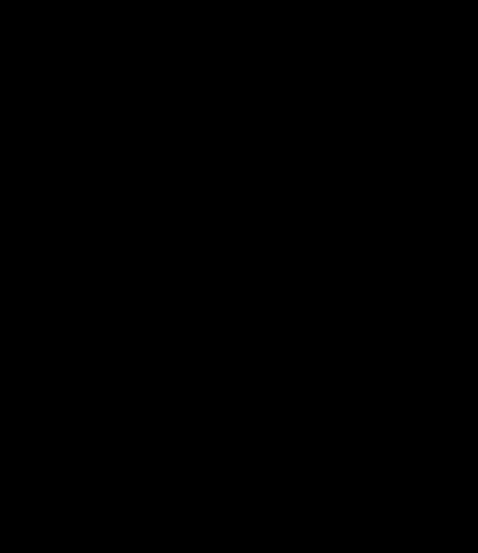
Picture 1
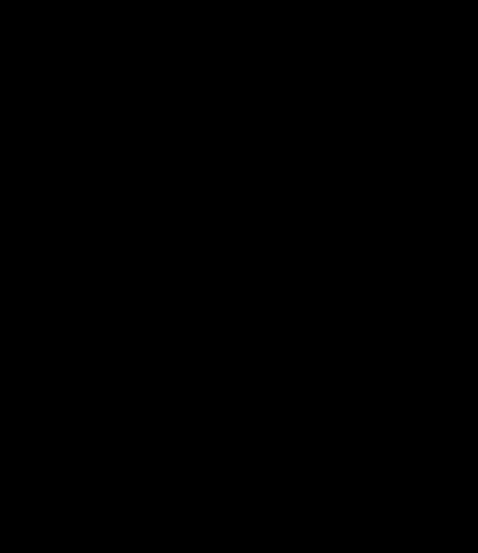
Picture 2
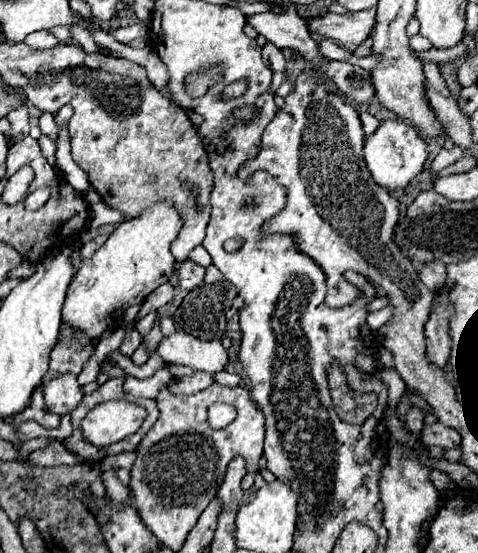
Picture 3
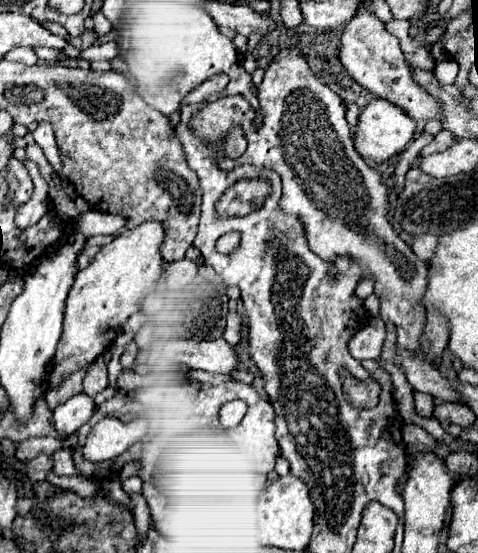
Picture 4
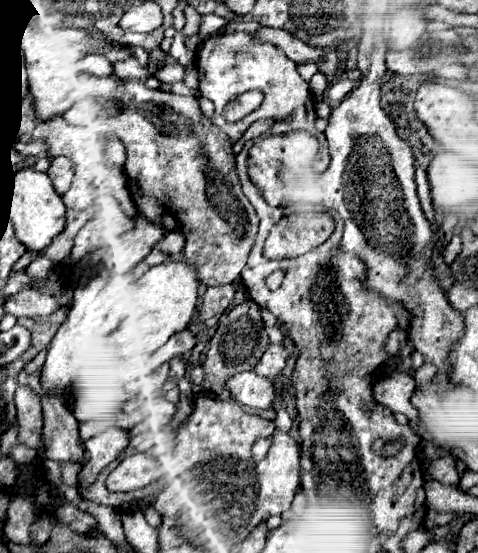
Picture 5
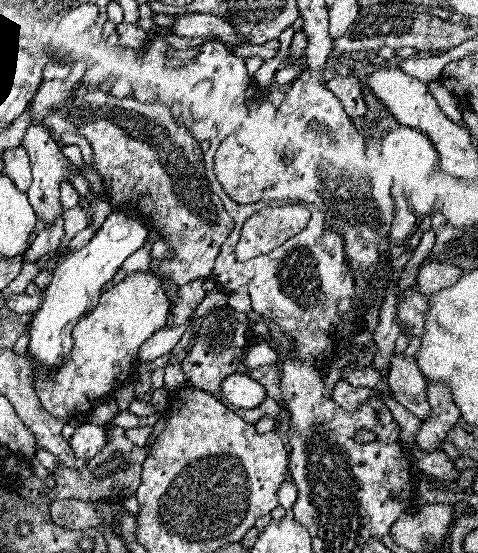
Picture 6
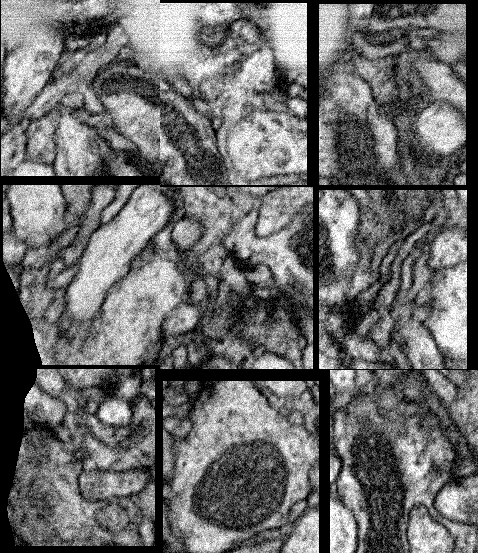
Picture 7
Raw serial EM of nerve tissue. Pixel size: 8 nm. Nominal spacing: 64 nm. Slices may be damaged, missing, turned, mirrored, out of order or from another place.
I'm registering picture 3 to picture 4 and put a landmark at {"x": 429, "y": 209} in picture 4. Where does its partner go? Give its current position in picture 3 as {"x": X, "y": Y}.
{"x": 439, "y": 233}

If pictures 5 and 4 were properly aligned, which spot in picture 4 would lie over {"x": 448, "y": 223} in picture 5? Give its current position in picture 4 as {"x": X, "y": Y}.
{"x": 392, "y": 167}

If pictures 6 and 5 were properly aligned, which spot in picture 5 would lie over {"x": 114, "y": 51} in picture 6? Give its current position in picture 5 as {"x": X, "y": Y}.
{"x": 173, "y": 51}

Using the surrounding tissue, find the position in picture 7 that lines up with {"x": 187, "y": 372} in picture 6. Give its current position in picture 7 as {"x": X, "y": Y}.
{"x": 210, "y": 349}

